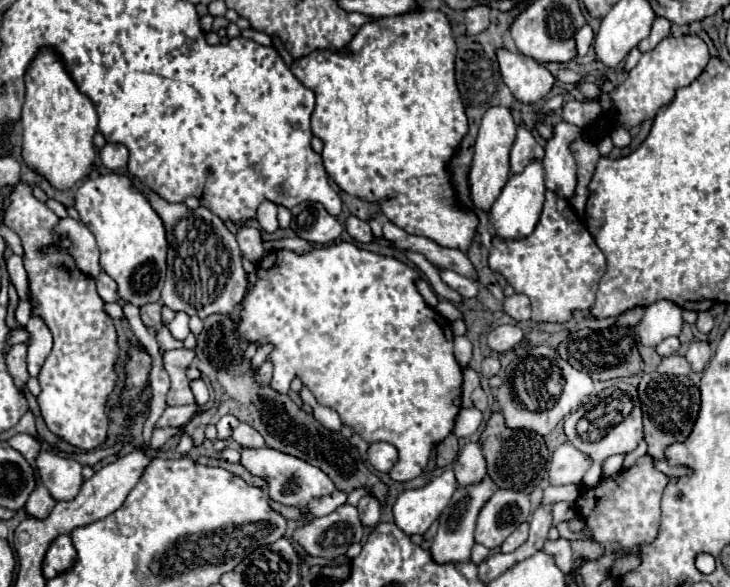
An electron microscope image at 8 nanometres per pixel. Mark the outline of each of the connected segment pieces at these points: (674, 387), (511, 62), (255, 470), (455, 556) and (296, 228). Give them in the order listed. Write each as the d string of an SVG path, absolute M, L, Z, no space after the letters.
M650 371L642 373L640 377L638 397L642 405L644 441L648 443L648 455L664 459L664 447L674 441L684 441L686 433L690 433L694 425L694 417L698 415L698 405L700 405L698 387L690 381L690 377L660 375L656 371Z
M498 49L496 57L500 63L502 79L518 101L524 103L540 101L552 89L554 77L552 73L546 71L542 63L508 49Z
M242 447L240 449L240 465L246 467L252 475L262 477L268 483L266 489L268 489L268 497L272 501L278 501L282 505L290 505L290 507L300 509L300 513L306 519L306 523L310 523L314 519L312 513L310 513L310 509L308 509L308 503L312 499L330 495L336 489L334 483L326 477L326 473L322 473L318 467L314 467L314 465L310 465L310 463L298 459L298 457L274 451L270 447L262 447L262 449Z
M488 475L484 477L480 483L468 485L468 487L458 487L448 503L448 509L442 511L440 515L440 525L438 525L438 533L432 541L432 557L438 563L460 563L460 561L468 561L470 559L470 551L474 545L474 529L476 529L476 519L478 513L482 509L482 505L492 497L492 493L498 489L496 481Z
M304 201L292 209L290 229L304 241L314 245L328 245L342 233L340 223L320 203Z

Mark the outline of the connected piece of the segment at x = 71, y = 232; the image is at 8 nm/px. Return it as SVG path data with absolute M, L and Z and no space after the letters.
M66 217L66 219L62 219L62 225L58 225L58 229L62 229L62 233L66 233L70 237L70 241L74 241L74 249L70 249L70 253L74 253L74 259L78 261L78 267L86 275L96 279L102 273L100 251L98 251L96 239L88 231L88 227L70 219L70 217Z

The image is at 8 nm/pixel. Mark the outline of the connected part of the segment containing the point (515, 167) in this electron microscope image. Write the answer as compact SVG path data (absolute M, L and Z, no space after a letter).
M518 125L518 135L516 135L516 141L510 151L510 171L520 173L522 165L526 165L526 161L530 161L530 157L542 159L542 153L544 153L544 149L536 143L530 129L526 125Z

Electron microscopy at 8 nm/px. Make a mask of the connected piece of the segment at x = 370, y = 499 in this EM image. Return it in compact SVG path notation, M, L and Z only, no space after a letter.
M366 495L360 499L358 503L358 513L360 513L360 521L368 527L374 527L380 521L380 501L374 495Z

